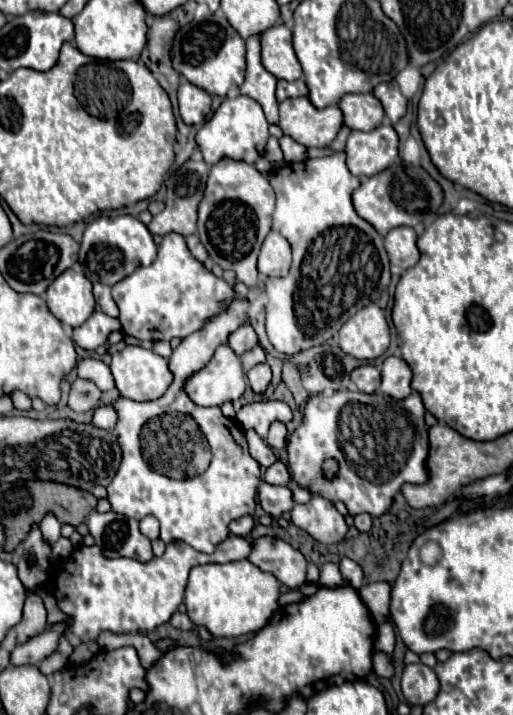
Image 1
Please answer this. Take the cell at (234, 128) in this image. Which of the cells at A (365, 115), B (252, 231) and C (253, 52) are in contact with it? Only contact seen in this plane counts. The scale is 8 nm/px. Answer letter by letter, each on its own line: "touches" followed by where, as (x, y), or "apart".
A: apart
B: touches (234, 159)
C: touches (258, 103)

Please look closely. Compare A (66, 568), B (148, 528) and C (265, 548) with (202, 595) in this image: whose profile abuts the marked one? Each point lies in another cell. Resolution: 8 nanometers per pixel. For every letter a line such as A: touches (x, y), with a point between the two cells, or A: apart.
A: touches (204, 564)
B: apart
C: touches (265, 571)

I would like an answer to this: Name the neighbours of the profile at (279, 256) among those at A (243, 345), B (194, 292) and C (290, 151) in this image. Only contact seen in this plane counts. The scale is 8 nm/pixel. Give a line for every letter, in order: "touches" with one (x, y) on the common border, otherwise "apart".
A: apart
B: apart
C: apart

